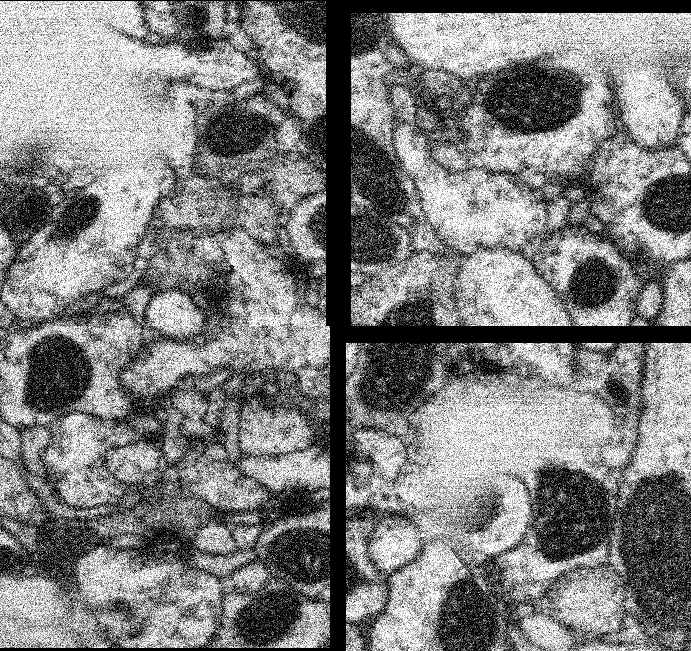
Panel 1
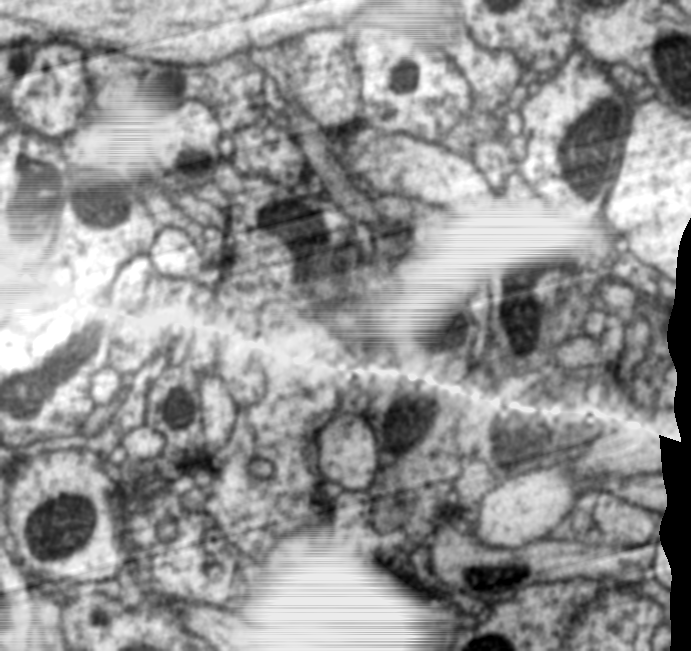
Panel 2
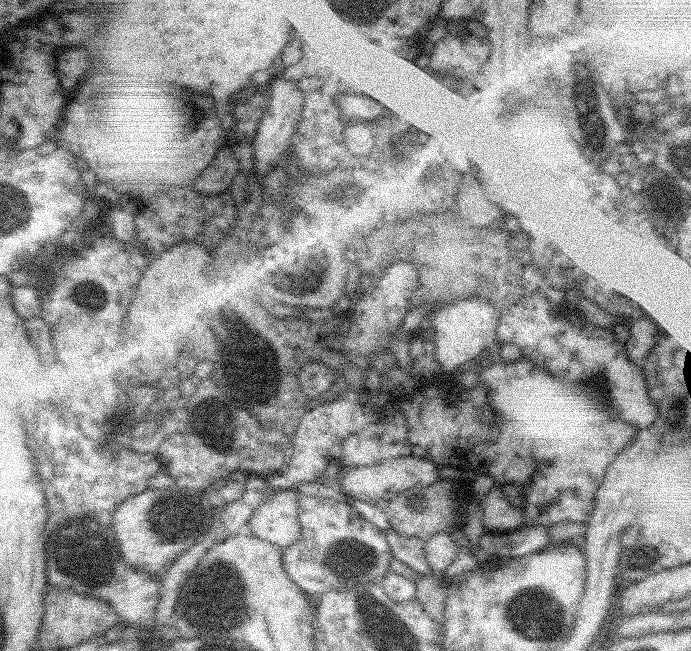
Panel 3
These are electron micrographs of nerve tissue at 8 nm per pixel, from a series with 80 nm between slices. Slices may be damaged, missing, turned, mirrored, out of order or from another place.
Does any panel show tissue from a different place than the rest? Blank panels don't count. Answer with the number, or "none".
none

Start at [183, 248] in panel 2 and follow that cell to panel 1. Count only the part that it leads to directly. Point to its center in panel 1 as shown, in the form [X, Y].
[395, 541]

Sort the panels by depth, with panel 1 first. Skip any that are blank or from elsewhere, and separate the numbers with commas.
1, 3, 2

